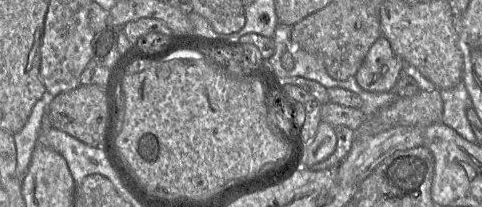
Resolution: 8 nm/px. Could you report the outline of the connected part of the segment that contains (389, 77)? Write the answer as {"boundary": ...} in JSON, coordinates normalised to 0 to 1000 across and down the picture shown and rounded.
{"boundary":[[[790,169],[763,246],[737,377],[745,415],[759,440],[815,440],[836,309],[838,295],[817,256],[801,179]]]}

